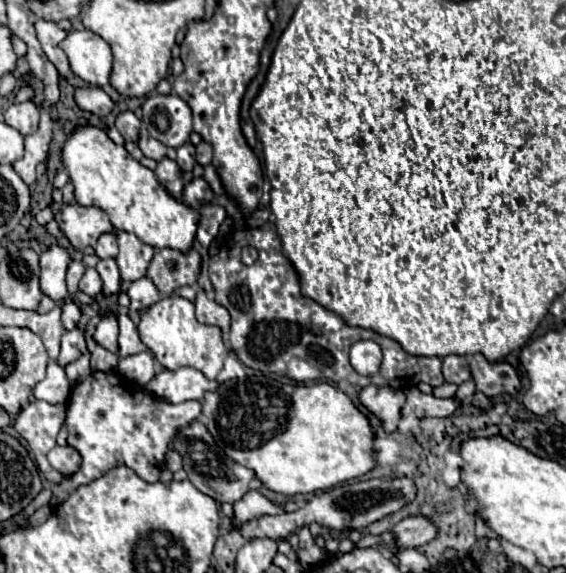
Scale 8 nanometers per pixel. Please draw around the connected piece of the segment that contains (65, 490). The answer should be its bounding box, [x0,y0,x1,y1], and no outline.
[51,371,201,505]

